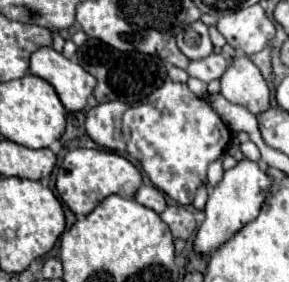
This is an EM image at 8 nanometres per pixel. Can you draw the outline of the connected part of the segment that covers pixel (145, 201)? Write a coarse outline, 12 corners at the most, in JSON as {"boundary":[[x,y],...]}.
{"boundary":[[140,186],[134,200],[154,212],[164,212],[164,194],[154,186]]}

